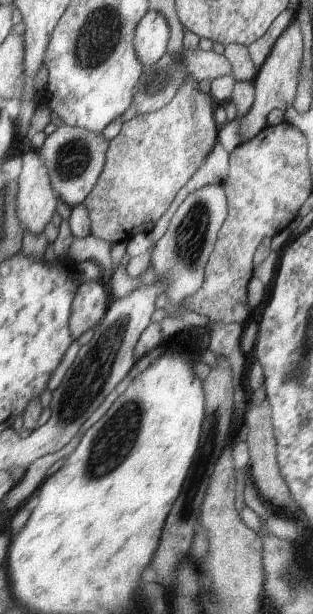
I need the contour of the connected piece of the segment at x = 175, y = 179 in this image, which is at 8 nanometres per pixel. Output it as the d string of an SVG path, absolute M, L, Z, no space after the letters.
M189 77L166 106L153 113L140 113L123 124L121 133L111 140L104 172L84 202L88 207L91 229L96 238L113 243L129 242L137 234L154 230L182 187L198 172L219 142L220 126L214 118L215 108L215 98L211 93L205 93L200 82Z

